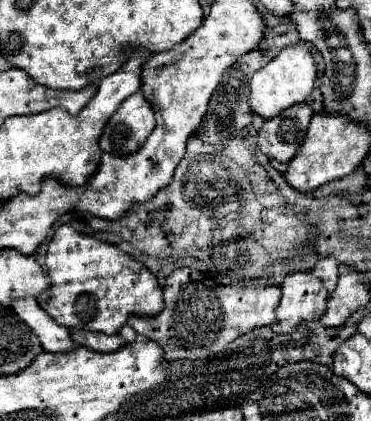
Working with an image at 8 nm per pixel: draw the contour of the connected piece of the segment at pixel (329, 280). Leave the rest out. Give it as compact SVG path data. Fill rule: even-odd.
M320 258L312 274L322 280L324 288L328 290L328 296L332 296L336 288L336 280L338 280L338 262L334 258Z

